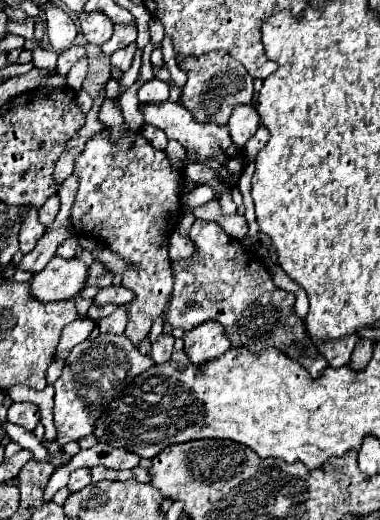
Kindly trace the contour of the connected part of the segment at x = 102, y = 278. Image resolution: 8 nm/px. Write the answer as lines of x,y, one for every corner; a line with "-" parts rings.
94,261
94,263
90,265
90,269
88,269
88,279
86,279
86,285
98,287
98,289
108,287
108,285
112,285
112,275
110,275
110,271
108,271
102,263

